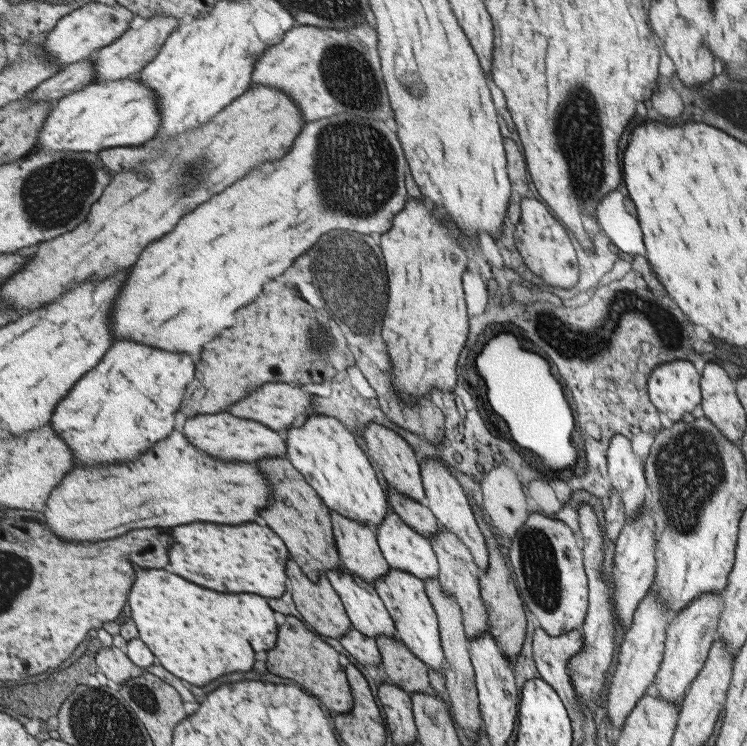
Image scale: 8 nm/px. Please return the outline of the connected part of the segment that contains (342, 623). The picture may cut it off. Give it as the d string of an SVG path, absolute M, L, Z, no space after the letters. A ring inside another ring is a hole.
M295 560L289 562L289 578L291 578L291 588L293 588L293 598L297 602L296 608L299 610L305 622L309 622L319 634L329 636L335 639L340 638L343 634L347 633L349 626L352 625L351 620L348 618L344 606L339 602L339 595L326 572L321 575L321 580L315 584L311 582L303 570L299 568L299 564Z

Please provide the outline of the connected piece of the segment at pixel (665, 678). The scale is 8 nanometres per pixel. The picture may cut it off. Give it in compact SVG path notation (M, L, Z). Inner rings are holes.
M705 593L677 612L677 616L667 625L663 658L659 663L649 691L667 702L681 703L685 688L699 676L704 668L711 646L716 642L716 624L720 620L723 608L722 596L717 593Z

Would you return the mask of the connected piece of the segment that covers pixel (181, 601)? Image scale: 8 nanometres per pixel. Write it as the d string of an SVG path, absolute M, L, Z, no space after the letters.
M141 570L129 604L141 640L157 654L161 665L195 686L205 686L231 672L253 670L255 648L251 638L267 636L269 648L277 646L275 610L259 594L221 594L167 570Z

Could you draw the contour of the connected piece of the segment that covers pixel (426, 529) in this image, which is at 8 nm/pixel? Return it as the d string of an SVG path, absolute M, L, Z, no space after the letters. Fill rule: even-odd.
M392 486L388 488L388 500L389 505L393 507L393 512L400 515L400 518L414 531L417 531L417 534L428 537L439 529L439 524L429 508L397 492L392 489Z

